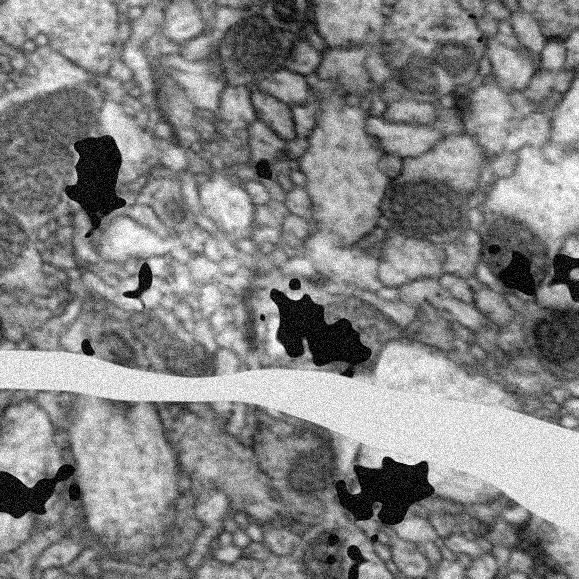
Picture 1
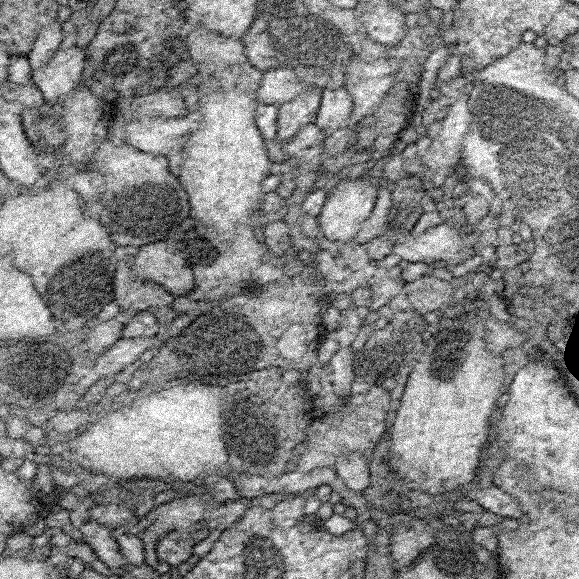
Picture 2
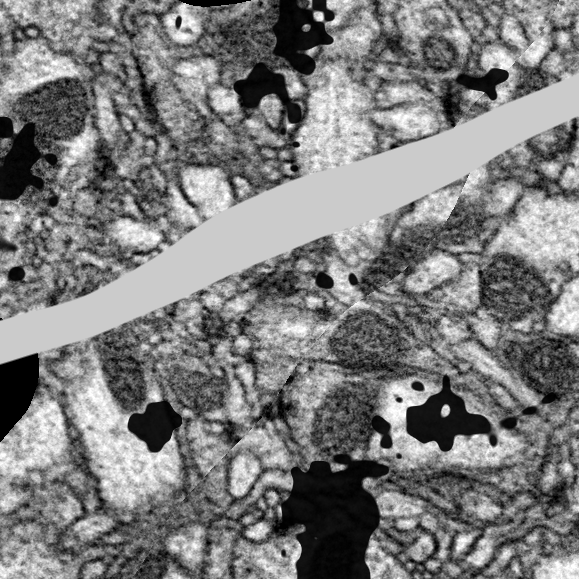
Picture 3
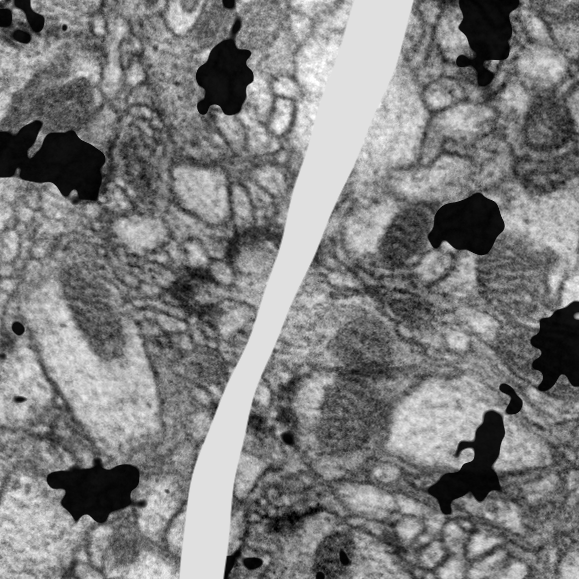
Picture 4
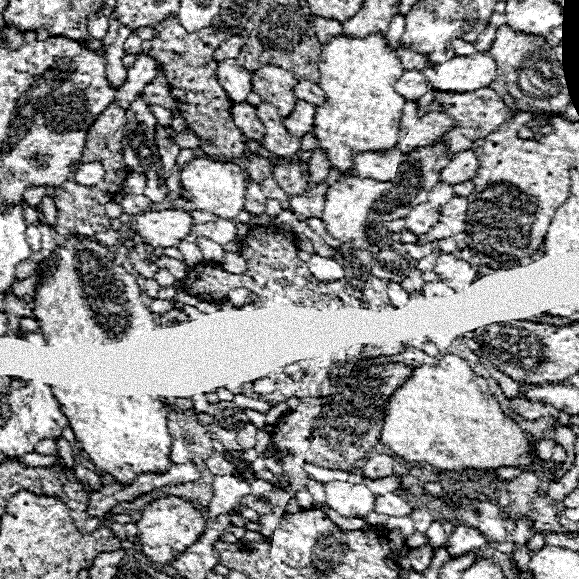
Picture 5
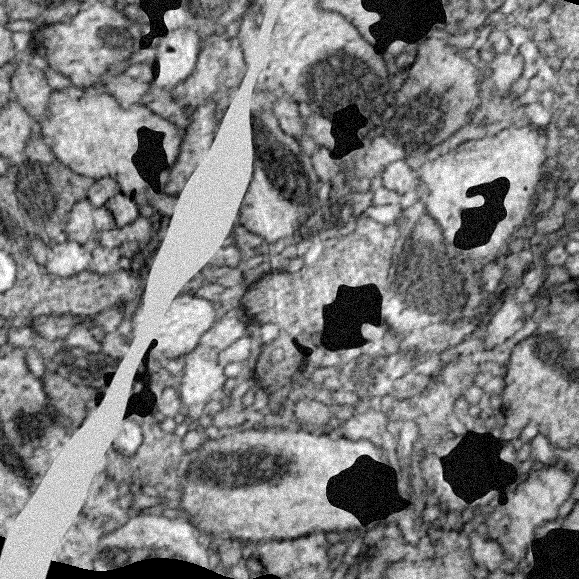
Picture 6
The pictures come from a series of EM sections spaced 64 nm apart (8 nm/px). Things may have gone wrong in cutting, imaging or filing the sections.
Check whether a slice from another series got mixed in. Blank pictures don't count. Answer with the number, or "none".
none

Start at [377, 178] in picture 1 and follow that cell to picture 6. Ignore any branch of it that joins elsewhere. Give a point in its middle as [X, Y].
[91, 134]

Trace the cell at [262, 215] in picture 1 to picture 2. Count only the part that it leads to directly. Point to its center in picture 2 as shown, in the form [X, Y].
[295, 218]

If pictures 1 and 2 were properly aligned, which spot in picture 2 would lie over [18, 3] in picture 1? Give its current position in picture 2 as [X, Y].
[551, 0]

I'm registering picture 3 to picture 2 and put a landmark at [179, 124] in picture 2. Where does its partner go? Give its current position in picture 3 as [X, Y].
[380, 115]

